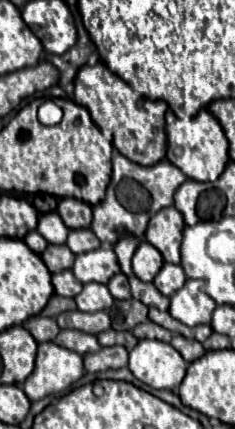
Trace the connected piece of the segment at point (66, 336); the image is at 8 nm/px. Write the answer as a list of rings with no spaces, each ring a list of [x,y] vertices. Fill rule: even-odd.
[[[60,330],[58,338],[54,340],[58,346],[62,348],[68,348],[68,350],[74,350],[78,352],[80,356],[84,354],[90,354],[90,352],[98,352],[102,346],[98,344],[96,336],[92,334],[86,334],[86,332],[80,332],[80,330]]]

